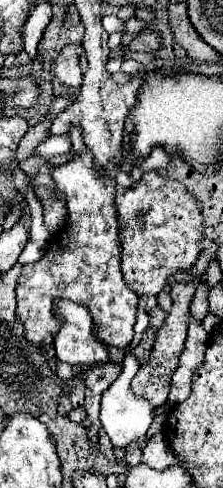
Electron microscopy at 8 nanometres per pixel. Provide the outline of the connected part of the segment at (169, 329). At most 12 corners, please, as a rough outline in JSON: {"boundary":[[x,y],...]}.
{"boundary":[[198,283],[172,285],[172,309],[152,357],[132,379],[138,397],[160,407],[184,351]]}

